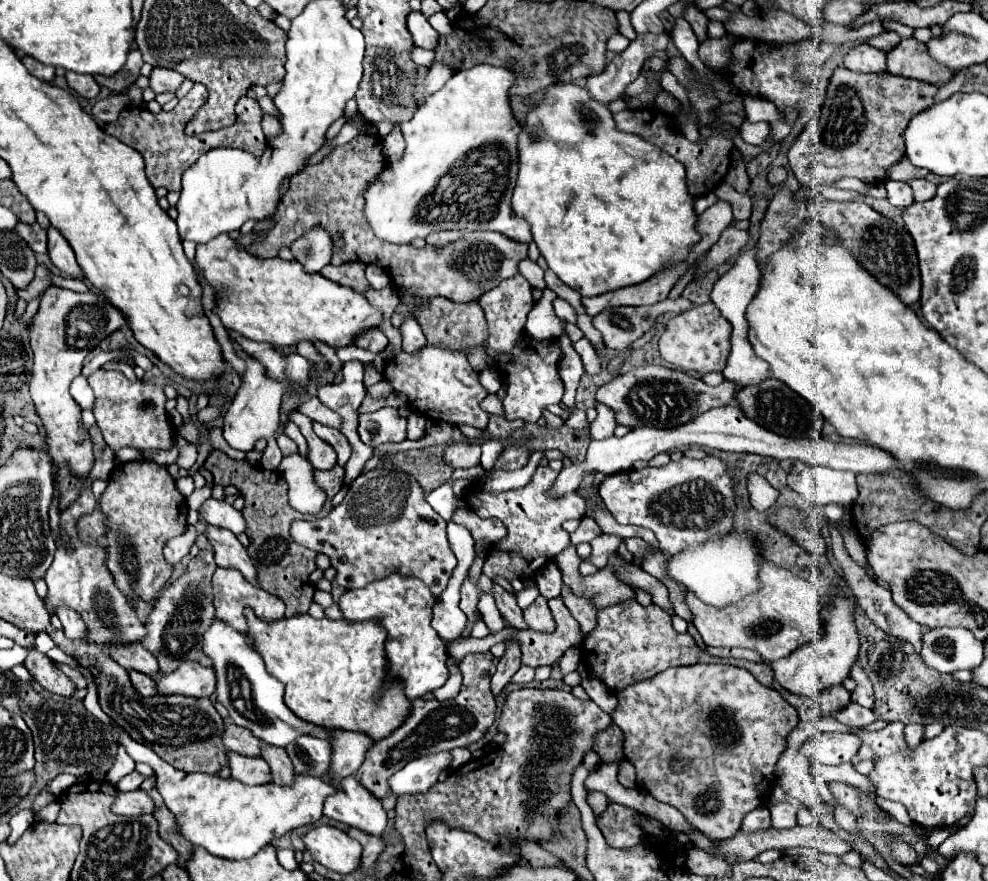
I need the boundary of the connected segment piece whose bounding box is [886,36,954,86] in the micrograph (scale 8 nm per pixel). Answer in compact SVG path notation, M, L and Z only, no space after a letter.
M902 38L890 52L886 52L888 58L888 72L896 76L926 80L930 84L944 84L954 74L948 68L942 68L940 64L934 64L930 56L926 56L926 44L912 38Z

